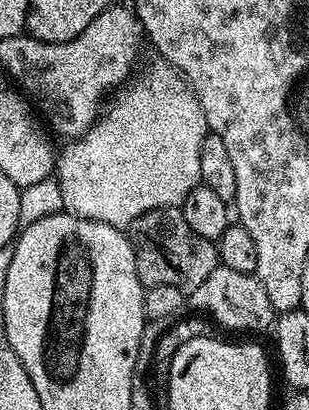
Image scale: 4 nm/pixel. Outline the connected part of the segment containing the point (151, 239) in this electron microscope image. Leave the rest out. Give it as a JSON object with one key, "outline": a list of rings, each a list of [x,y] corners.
{"outline":[[[181,207],[157,208],[140,214],[128,229],[130,245],[136,254],[136,274],[143,289],[152,286],[176,286],[190,294],[220,266],[218,245],[208,238],[200,238],[184,222]]]}

